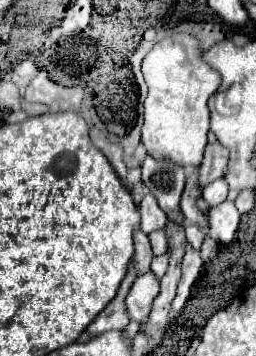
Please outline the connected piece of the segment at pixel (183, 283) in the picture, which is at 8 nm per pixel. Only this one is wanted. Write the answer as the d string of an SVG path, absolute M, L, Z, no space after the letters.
M187 245L187 253L183 257L183 275L181 275L181 281L179 281L179 287L177 287L177 295L175 295L173 303L171 303L171 309L173 309L175 315L181 313L185 301L189 299L191 287L197 281L201 269L203 269L203 261L199 257L199 251L195 251L195 249L191 249Z

